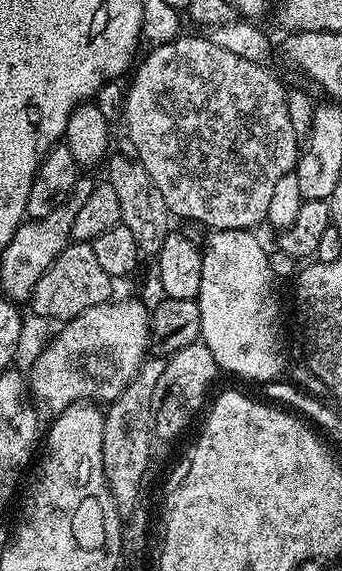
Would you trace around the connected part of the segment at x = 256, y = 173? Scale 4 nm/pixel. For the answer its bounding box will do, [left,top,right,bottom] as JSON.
[123,35,297,231]

